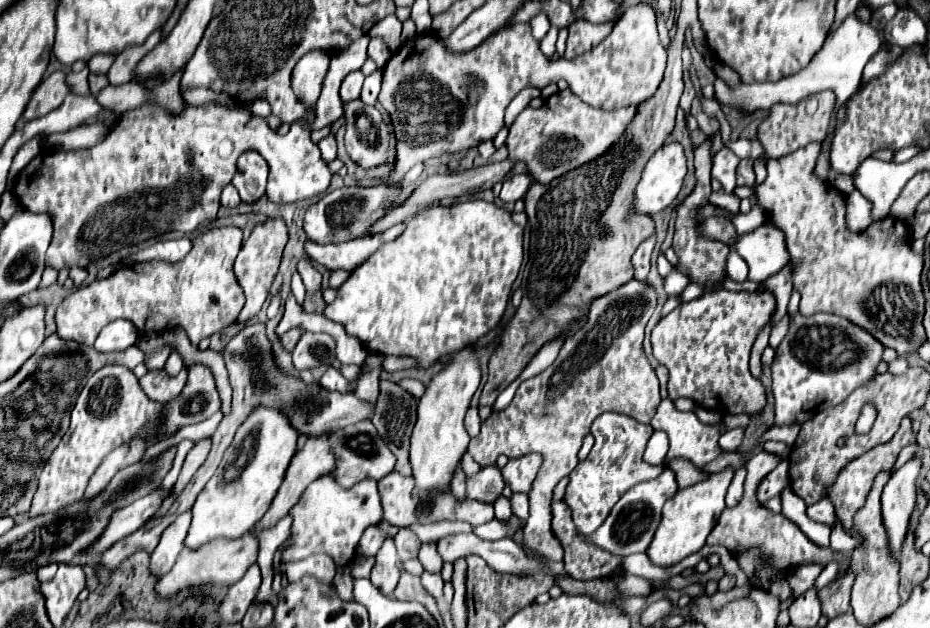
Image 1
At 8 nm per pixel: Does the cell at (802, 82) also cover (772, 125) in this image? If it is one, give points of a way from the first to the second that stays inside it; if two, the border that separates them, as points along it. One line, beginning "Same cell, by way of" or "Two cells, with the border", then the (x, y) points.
Two cells, with the border (765, 112), (770, 111), (778, 103), (796, 104), (817, 92), (833, 91), (837, 95), (837, 102), (824, 140)

